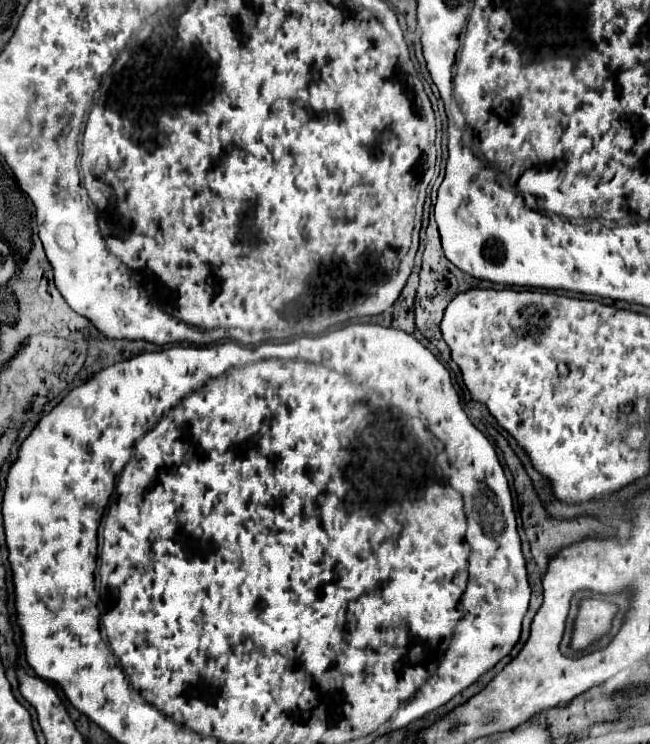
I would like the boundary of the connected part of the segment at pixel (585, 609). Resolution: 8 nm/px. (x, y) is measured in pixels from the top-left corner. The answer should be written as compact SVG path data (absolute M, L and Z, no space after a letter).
M582 600L578 618L574 622L572 648L582 650L602 634L610 630L610 622L616 614L616 606L604 600Z

